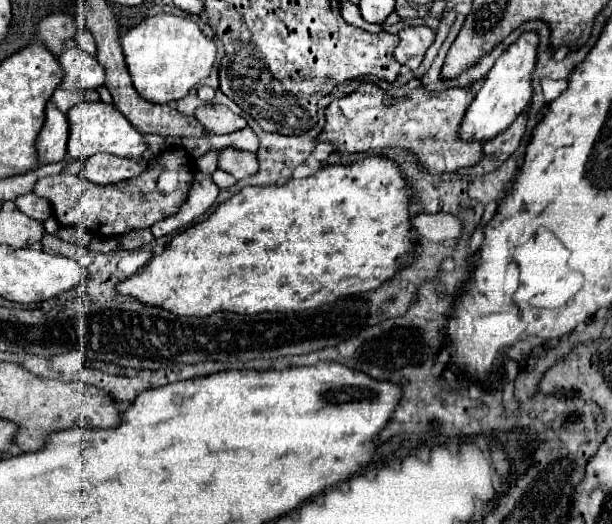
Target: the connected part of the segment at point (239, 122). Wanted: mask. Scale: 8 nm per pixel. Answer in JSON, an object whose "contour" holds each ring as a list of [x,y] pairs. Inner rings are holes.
{"contour":[[[204,104],[196,110],[198,122],[210,132],[210,134],[230,134],[246,126],[246,120],[238,114],[234,114],[226,106],[218,104]]]}

